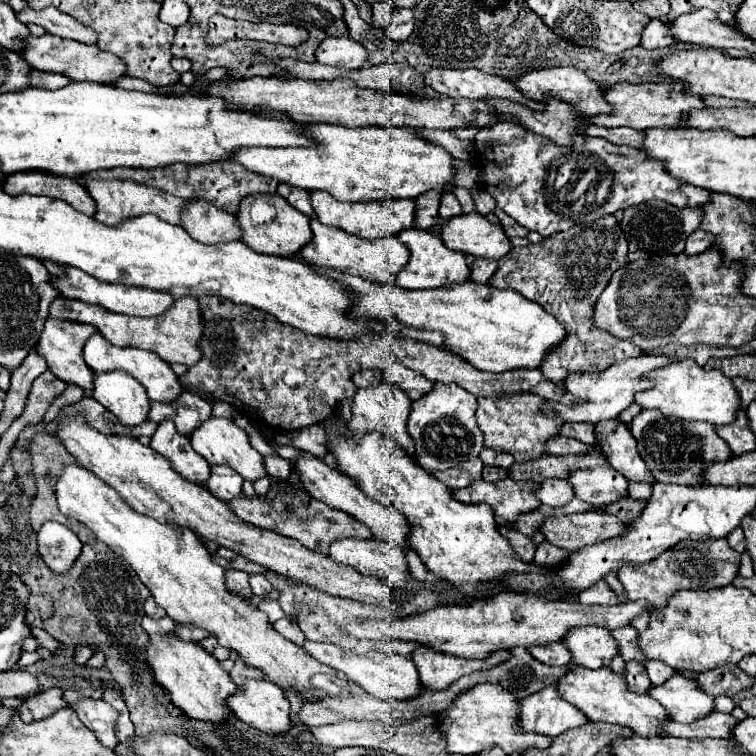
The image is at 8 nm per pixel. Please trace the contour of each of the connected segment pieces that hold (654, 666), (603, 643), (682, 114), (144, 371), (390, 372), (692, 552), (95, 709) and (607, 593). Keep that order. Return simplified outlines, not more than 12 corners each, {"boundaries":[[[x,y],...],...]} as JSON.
{"boundaries":[[[648,659],[644,667],[652,685],[664,683],[674,675],[672,667]],[[572,627],[562,643],[574,663],[610,665],[618,653],[604,627]],[[616,83],[604,89],[604,127],[684,127],[700,97],[682,83]],[[100,333],[84,345],[94,373],[124,369],[150,399],[174,401],[176,373],[156,353],[116,347]],[[390,365],[384,381],[400,387],[412,401],[432,389],[424,375]],[[726,539],[682,541],[640,573],[618,573],[630,601],[664,607],[682,589],[730,585]],[[102,699],[74,705],[80,721],[110,749],[120,713]],[[606,581],[582,591],[580,603],[616,605],[618,597]]]}

